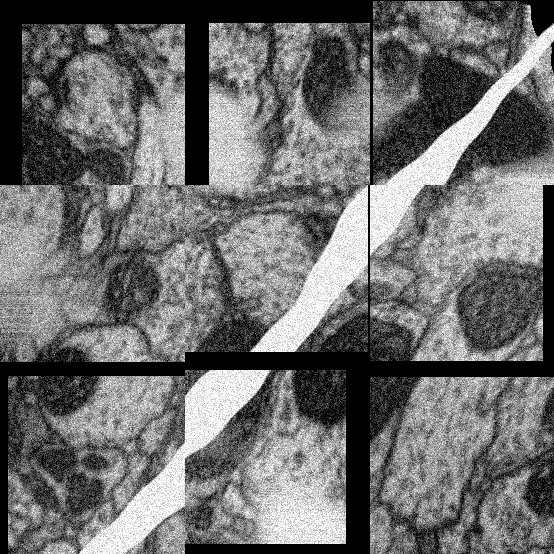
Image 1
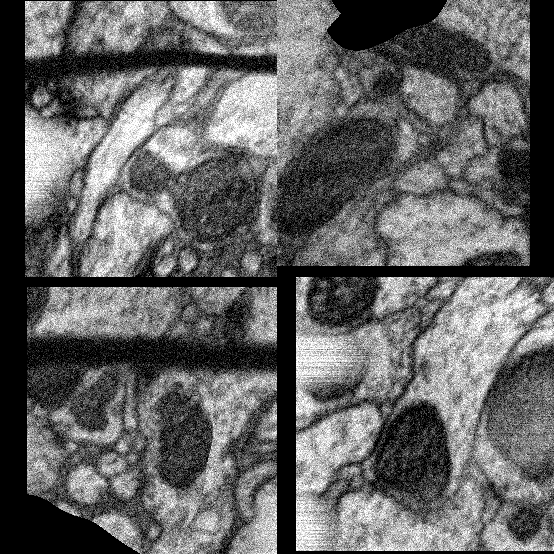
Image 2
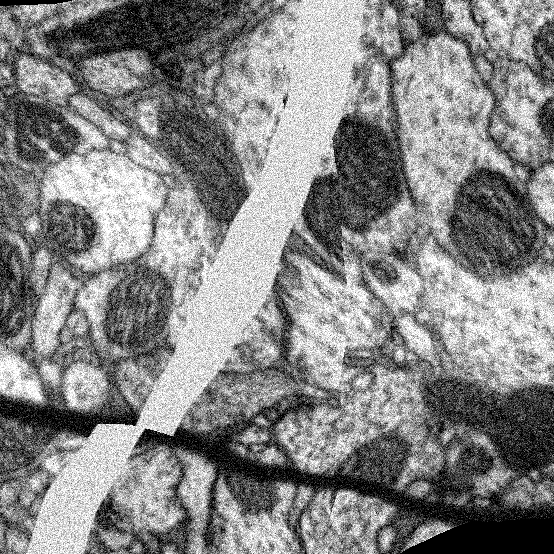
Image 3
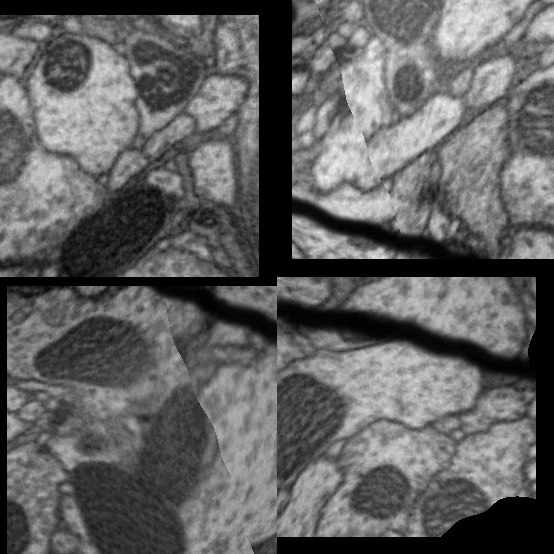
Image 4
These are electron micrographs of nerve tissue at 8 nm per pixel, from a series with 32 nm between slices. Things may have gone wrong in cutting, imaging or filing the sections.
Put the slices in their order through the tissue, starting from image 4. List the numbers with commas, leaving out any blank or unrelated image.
4, 3, 1, 2

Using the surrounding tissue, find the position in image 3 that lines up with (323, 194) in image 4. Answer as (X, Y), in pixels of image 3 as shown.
(184, 515)

